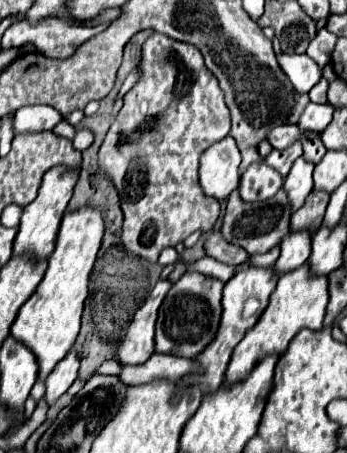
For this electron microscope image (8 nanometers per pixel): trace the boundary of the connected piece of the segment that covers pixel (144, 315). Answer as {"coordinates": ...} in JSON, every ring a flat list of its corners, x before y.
{"coordinates":[[161,279,151,295,147,297,145,305,135,313,125,337,119,343,119,349,115,353,115,361,121,365,141,365,155,353,155,321,157,321,157,309,161,301,165,299,167,291,171,289,171,283]]}

